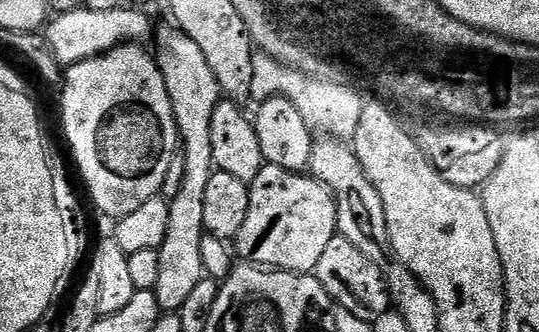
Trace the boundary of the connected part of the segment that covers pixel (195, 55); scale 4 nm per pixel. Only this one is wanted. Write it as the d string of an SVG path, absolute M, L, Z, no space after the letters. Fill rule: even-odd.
M177 24L157 26L158 45L162 48L160 68L166 77L166 86L172 99L172 109L178 124L178 136L184 152L184 183L170 201L168 235L158 250L160 279L156 279L154 293L162 311L181 310L184 299L192 295L196 283L203 279L200 245L204 236L204 191L208 179L216 171L212 147L212 117L220 100L218 79L204 51Z

